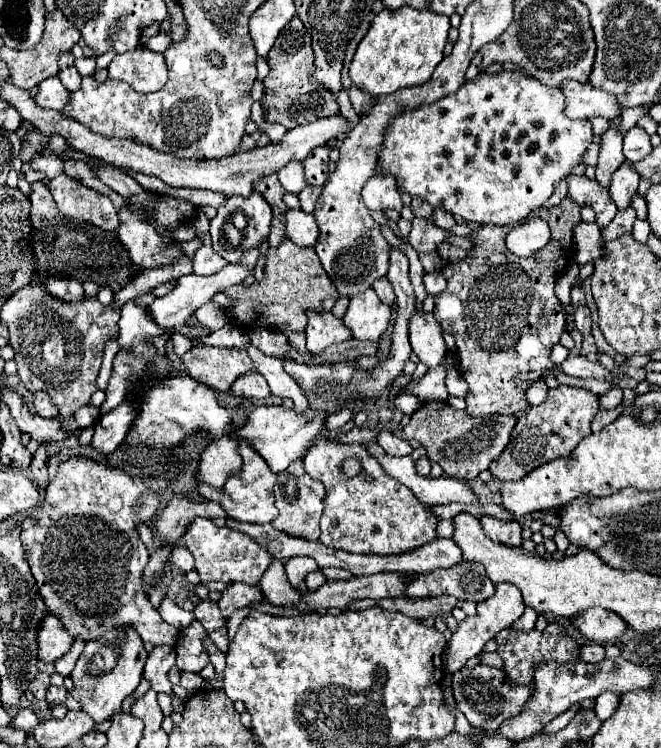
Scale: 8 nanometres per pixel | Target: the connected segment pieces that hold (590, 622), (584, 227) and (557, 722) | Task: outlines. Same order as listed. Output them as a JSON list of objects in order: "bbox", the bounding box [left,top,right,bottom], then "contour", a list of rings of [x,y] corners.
[{"bbox":[572,608,628,644],"contour":[[[590,608],[582,614],[578,614],[572,622],[580,630],[582,636],[586,636],[588,640],[598,642],[598,644],[618,642],[620,636],[628,628],[628,624],[618,614],[608,612],[604,608]]]},{"bbox":[574,222,604,264],"contour":[[[580,222],[574,228],[574,258],[578,264],[594,262],[604,254],[604,242],[600,238],[600,228],[596,222]]]},{"bbox":[544,704,580,732],"contour":[[[572,704],[572,706],[566,710],[565,712],[562,712],[560,716],[556,716],[546,728],[544,728],[544,732],[558,732],[558,730],[562,730],[568,722],[570,722],[570,718],[574,716],[579,710],[580,710],[580,704]]]}]

